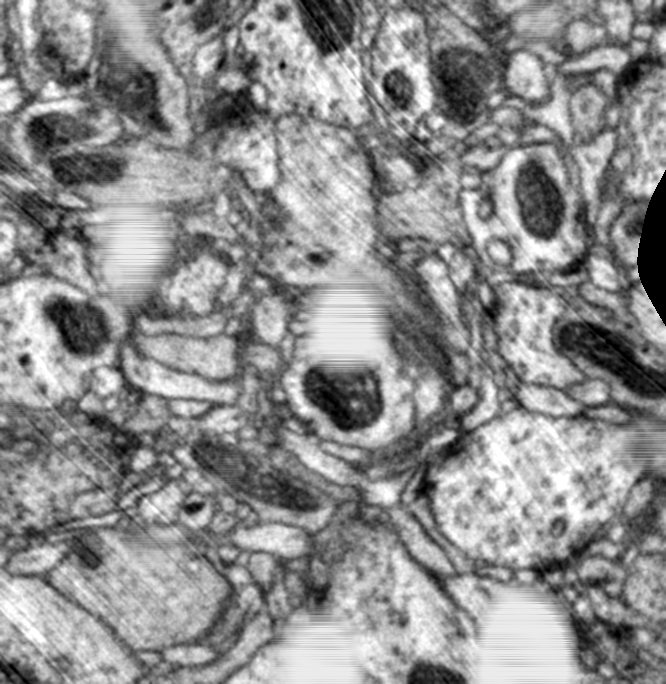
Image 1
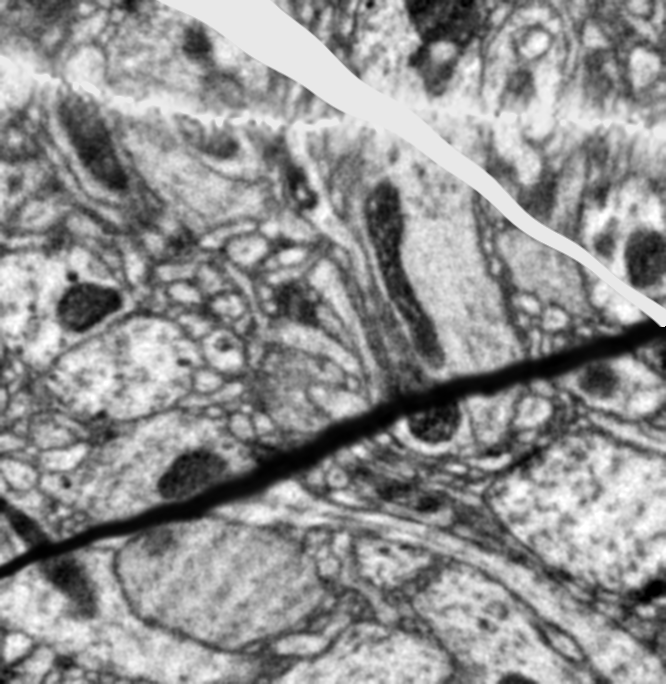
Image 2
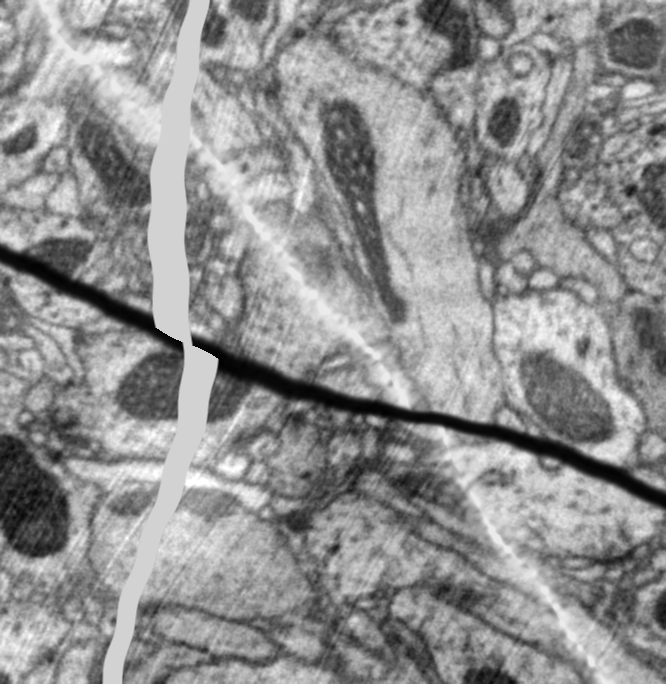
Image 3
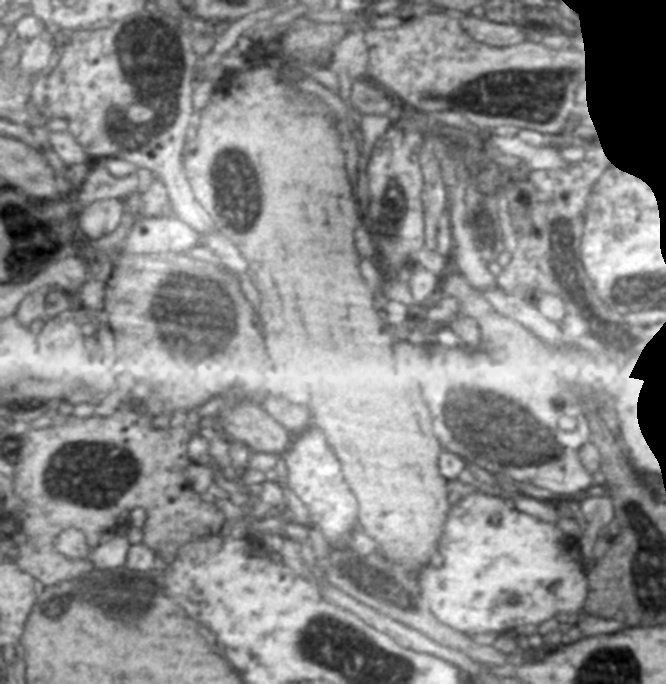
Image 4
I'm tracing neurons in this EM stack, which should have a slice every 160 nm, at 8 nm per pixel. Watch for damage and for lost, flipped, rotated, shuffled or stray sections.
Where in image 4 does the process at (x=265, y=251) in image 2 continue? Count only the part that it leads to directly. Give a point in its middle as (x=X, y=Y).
(x=105, y=215)

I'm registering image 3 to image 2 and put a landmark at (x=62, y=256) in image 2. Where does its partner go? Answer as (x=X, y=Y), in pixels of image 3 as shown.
(x=30, y=209)

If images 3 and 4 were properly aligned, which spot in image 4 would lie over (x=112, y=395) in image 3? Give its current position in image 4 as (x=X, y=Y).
(x=29, y=490)

